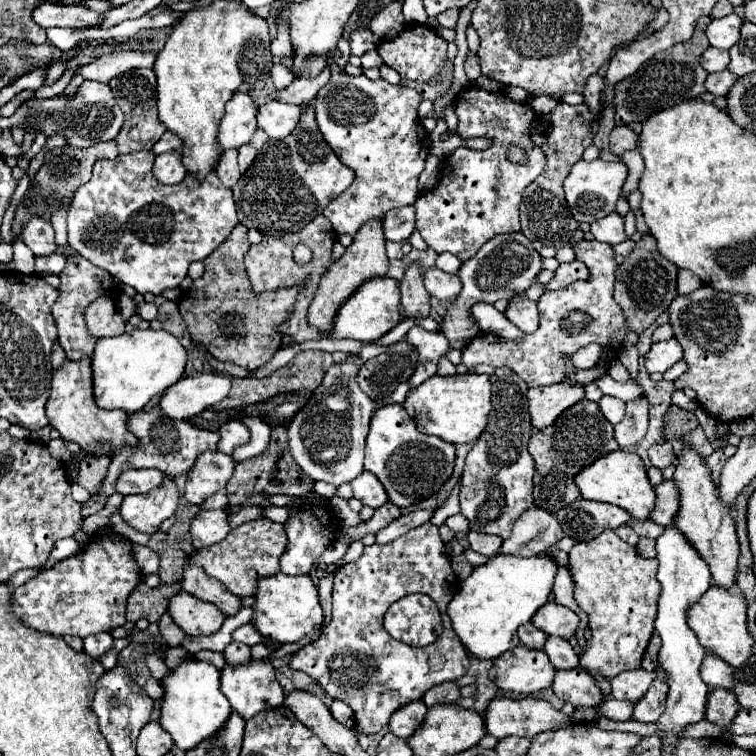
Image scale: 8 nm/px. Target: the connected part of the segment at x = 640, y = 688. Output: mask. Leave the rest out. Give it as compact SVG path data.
M634 669L620 673L618 677L610 679L612 685L612 697L614 699L626 699L630 703L638 703L650 689L652 681L656 679L656 671L648 673L644 669Z

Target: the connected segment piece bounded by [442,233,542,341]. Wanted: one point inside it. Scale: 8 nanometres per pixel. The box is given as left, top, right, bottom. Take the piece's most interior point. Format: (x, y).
(508, 264)

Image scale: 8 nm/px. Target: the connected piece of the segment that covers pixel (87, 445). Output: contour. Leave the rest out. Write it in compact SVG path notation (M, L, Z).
M82 357L80 361L64 359L64 363L54 369L52 391L46 403L46 417L50 425L60 431L62 439L72 439L82 449L88 449L96 455L112 455L126 443L134 445L134 435L126 429L126 411L104 411L94 403L90 357Z

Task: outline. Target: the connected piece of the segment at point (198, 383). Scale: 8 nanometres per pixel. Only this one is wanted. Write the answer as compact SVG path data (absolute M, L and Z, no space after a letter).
M194 373L174 383L160 399L160 409L172 419L190 419L222 401L230 391L230 377L222 373Z

